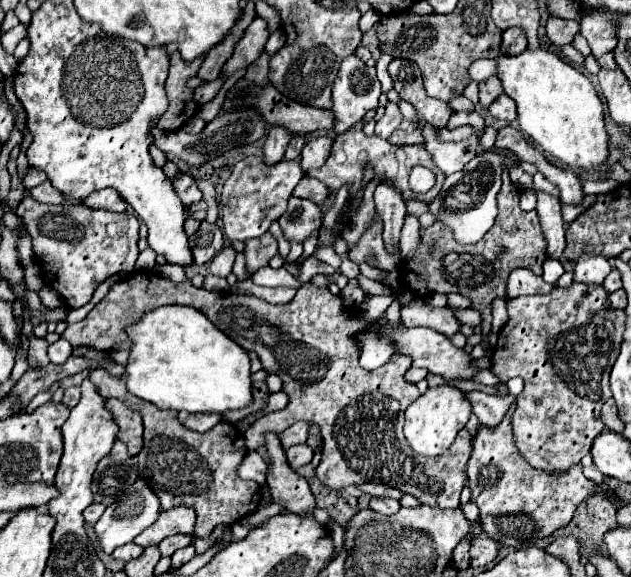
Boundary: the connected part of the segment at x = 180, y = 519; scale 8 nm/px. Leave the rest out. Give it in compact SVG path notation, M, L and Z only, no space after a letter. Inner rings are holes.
M176 507L170 511L162 511L158 521L152 527L148 527L146 531L142 531L142 535L138 535L138 539L134 543L140 547L150 547L150 545L158 545L162 539L176 535L176 533L194 537L194 523L196 523L194 509Z

